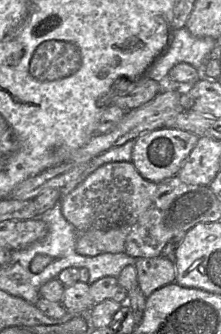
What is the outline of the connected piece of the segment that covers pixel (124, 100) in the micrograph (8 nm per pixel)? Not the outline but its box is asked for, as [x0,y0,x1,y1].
[108,75,164,111]

